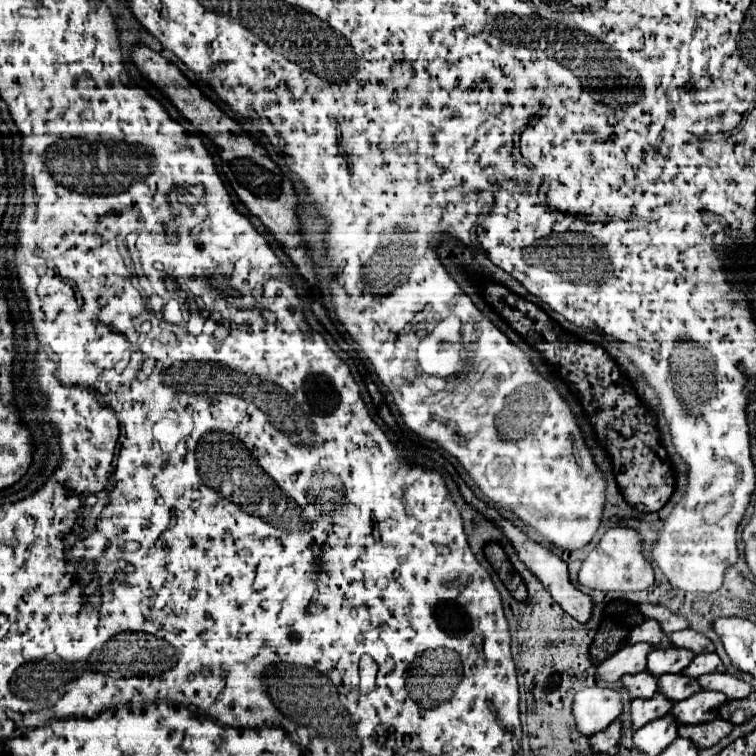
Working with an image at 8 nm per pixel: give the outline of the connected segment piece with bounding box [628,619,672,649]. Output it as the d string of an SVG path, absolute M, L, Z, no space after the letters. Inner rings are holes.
M648 619L648 621L644 621L642 625L638 625L638 627L634 627L634 629L630 631L628 643L640 643L640 641L652 643L652 647L660 647L660 649L672 647L670 639L662 633L658 621L654 621L654 619Z

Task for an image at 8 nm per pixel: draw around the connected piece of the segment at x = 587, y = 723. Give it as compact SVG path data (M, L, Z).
M588 687L594 691L578 691L574 697L572 713L576 719L576 729L584 737L604 731L622 711L622 697L618 691Z

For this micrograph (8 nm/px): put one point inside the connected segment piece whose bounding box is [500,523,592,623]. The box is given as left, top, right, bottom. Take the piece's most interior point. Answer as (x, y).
(551, 570)

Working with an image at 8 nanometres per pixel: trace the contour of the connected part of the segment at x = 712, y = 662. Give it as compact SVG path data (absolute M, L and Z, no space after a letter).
M706 653L706 655L696 655L690 663L688 669L684 669L682 673L686 673L688 677L698 677L704 673L714 673L718 671L718 667L722 665L720 657L716 653Z

